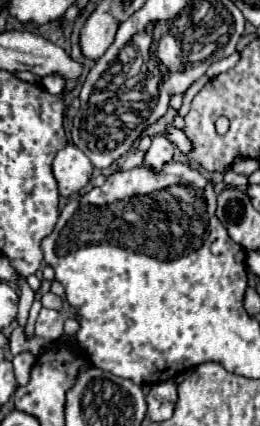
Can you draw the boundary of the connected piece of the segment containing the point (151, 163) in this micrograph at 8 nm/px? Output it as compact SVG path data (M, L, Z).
M155 136L151 140L151 148L145 152L143 166L153 172L159 172L167 162L171 162L173 150L175 150L175 146L165 136Z

